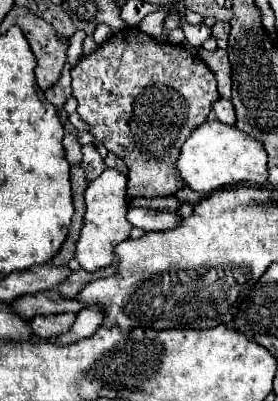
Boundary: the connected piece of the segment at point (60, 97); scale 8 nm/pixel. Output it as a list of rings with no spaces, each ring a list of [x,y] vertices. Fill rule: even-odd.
[[[64,65],[62,77],[58,79],[58,83],[54,83],[50,89],[46,89],[44,95],[46,95],[46,99],[48,99],[54,107],[62,109],[62,105],[66,103],[66,99],[70,97],[70,93],[72,93],[72,89],[70,89],[70,65]]]

